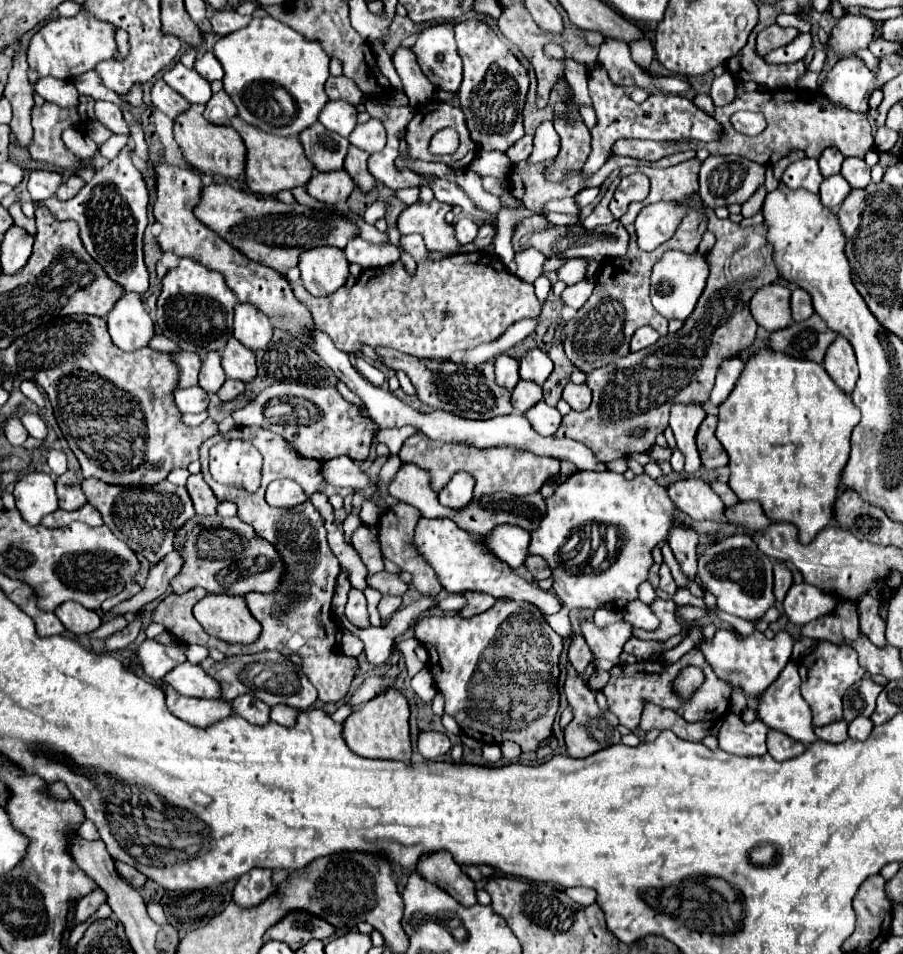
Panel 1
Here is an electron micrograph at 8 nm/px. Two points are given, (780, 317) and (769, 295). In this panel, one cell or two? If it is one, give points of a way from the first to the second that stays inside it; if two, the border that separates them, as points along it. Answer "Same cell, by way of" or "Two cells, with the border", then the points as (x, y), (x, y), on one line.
Same cell, by way of (772, 306)

